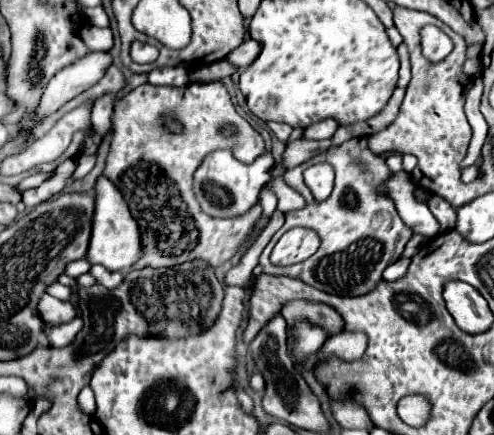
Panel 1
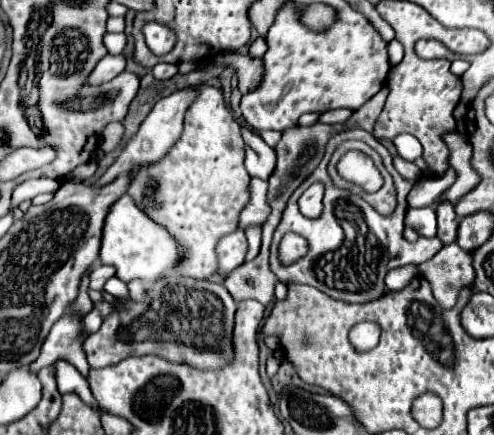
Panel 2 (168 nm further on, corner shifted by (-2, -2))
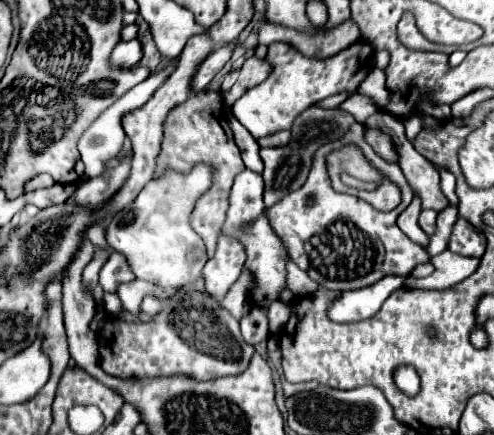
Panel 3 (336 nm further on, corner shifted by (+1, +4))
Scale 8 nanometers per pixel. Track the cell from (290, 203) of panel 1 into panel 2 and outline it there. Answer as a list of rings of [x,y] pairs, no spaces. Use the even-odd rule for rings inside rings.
[[[253,178],[251,186],[253,186],[253,198],[251,198],[249,206],[245,206],[245,210],[241,212],[241,230],[251,224],[263,224],[267,220],[267,216],[271,214],[269,202],[267,202],[269,184],[265,180]]]

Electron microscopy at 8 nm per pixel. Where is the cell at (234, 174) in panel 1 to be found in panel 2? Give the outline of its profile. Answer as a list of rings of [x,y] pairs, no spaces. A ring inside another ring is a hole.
[[[243,128],[243,134],[245,134],[245,142],[247,142],[245,166],[247,166],[249,176],[267,180],[273,174],[275,164],[277,164],[277,156],[275,156],[273,148],[269,148],[257,132]]]

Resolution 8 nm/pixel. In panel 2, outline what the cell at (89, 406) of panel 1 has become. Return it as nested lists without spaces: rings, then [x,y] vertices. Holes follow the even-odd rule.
[[[63,316],[59,318],[49,336],[41,346],[41,356],[29,366],[31,372],[39,372],[45,366],[51,366],[57,358],[69,360],[83,378],[89,378],[89,364],[83,352],[83,338],[81,338],[81,318],[77,316]]]

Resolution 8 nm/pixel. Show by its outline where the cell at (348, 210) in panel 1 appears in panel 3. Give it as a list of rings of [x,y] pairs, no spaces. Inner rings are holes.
[[[354,124],[354,128],[350,128],[350,132],[342,140],[324,144],[322,148],[316,150],[314,164],[306,184],[300,190],[284,196],[270,210],[266,210],[266,216],[274,224],[276,232],[282,236],[284,244],[288,246],[290,258],[298,268],[308,272],[308,276],[326,290],[342,292],[342,290],[366,288],[370,284],[376,284],[384,276],[410,276],[418,264],[430,260],[424,246],[412,242],[396,224],[400,212],[406,210],[410,200],[412,200],[412,188],[408,186],[404,174],[400,172],[400,166],[382,160],[364,140],[364,126]],[[348,144],[356,144],[366,156],[366,160],[378,172],[382,172],[384,178],[388,178],[402,190],[402,202],[398,208],[389,212],[380,212],[372,208],[368,202],[356,196],[340,194],[330,186],[326,156]],[[384,248],[386,248],[386,256],[384,256]]]

